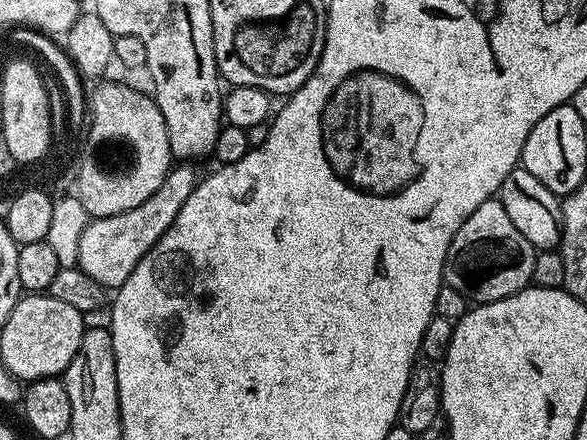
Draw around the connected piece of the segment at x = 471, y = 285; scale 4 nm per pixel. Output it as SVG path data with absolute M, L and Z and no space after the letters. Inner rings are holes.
M491 199L480 203L472 215L456 231L452 243L448 247L448 255L444 263L442 272L445 284L451 285L456 291L460 291L464 296L474 303L485 303L488 301L499 301L505 297L510 297L514 293L519 293L521 289L527 288L531 284L534 276L534 255L535 247L516 231L512 219L508 219L508 211L504 211L501 200Z

